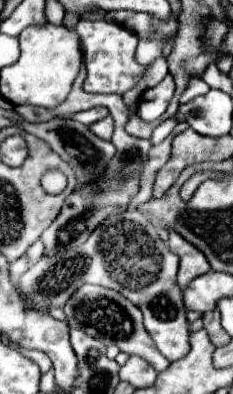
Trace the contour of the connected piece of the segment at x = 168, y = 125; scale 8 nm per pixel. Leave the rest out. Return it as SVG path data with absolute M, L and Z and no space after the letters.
M175 115L161 123L152 134L150 139L152 145L161 143L167 136L169 136L177 123Z

